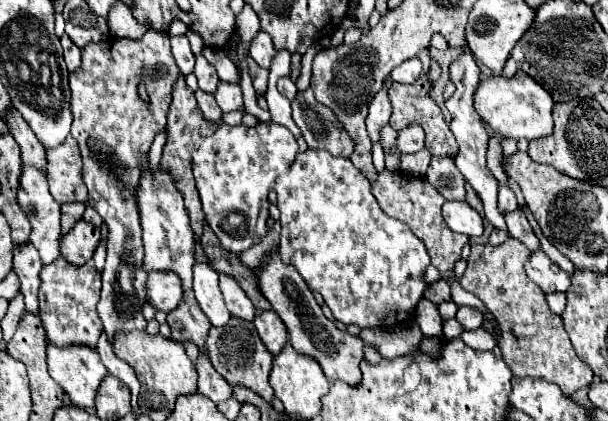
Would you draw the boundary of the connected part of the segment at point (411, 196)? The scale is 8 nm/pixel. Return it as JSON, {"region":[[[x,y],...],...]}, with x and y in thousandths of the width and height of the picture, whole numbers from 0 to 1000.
{"region":[[[628,406],[622,425],[612,435],[612,463],[618,468],[625,496],[635,501],[635,511],[664,525],[678,544],[678,553],[701,582],[711,610],[711,629],[727,644],[730,663],[737,663],[740,644],[747,639],[747,625],[757,615],[760,587],[770,577],[770,563],[760,553],[747,553],[734,539],[724,511],[724,496],[734,473],[720,463],[717,444],[711,444],[697,420],[681,420],[661,406]]]}

